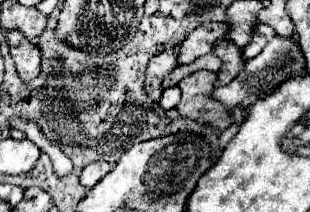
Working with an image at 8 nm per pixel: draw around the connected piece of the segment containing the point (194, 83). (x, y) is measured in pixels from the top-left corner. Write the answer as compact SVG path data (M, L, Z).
M198 71L182 79L182 83L178 83L178 87L182 89L182 99L176 109L186 117L224 131L228 125L234 123L234 117L220 101L212 97L216 79L218 73L214 71Z

